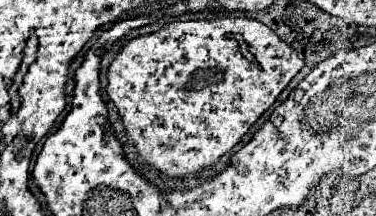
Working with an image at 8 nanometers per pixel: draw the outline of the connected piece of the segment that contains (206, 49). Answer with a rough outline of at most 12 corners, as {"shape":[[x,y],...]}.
{"shape":[[227,17],[129,41],[107,93],[139,157],[193,177],[303,69]]}

